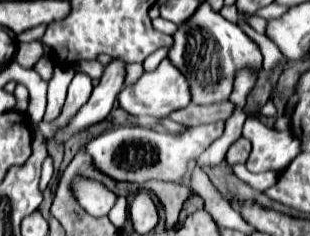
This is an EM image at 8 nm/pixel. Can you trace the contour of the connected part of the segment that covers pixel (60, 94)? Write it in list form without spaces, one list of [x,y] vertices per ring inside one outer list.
[[[54,67],[54,77],[48,83],[48,107],[44,113],[46,123],[52,123],[60,115],[64,99],[66,99],[66,89],[68,89],[72,77],[74,77],[74,69],[56,69]]]

